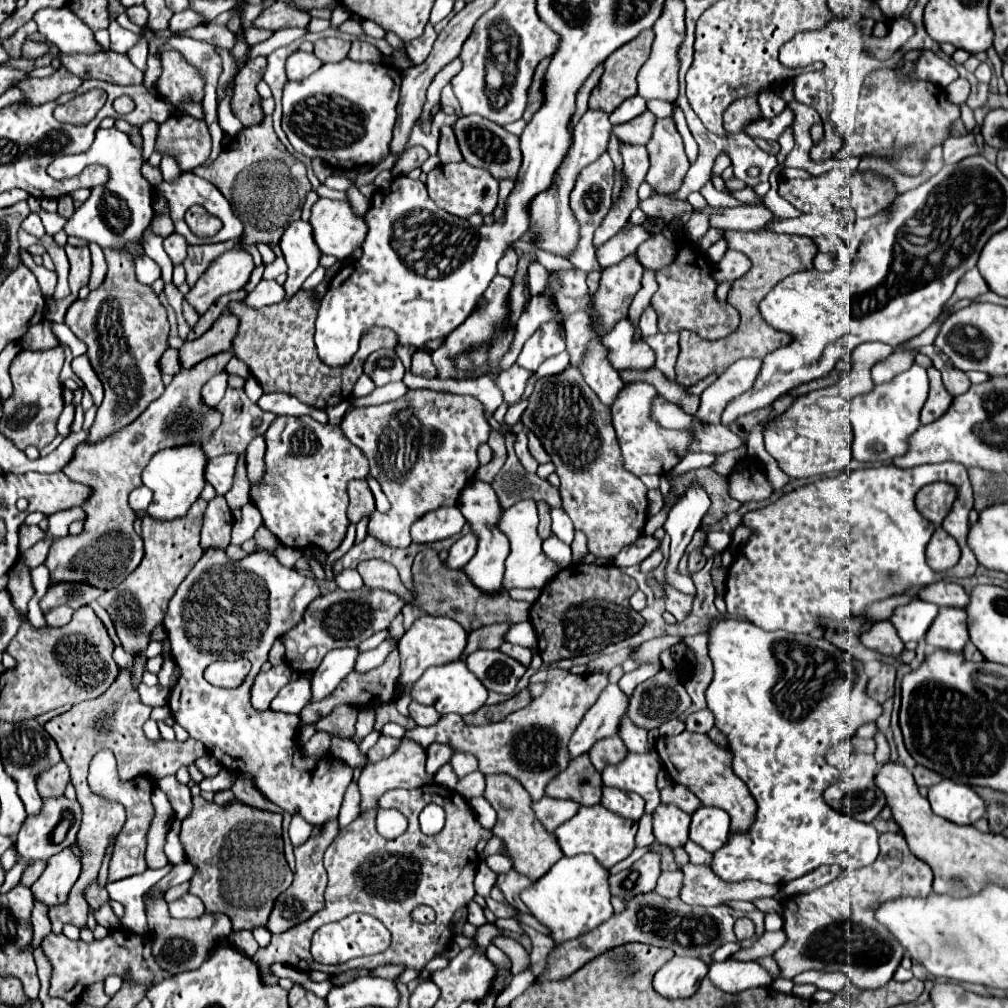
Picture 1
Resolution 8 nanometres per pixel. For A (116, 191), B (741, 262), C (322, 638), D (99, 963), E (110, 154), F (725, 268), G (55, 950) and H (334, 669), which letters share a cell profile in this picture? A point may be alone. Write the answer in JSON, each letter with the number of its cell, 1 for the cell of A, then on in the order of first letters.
{"A":1,"B":2,"C":3,"D":4,"E":1,"F":2,"G":4,"H":5}

